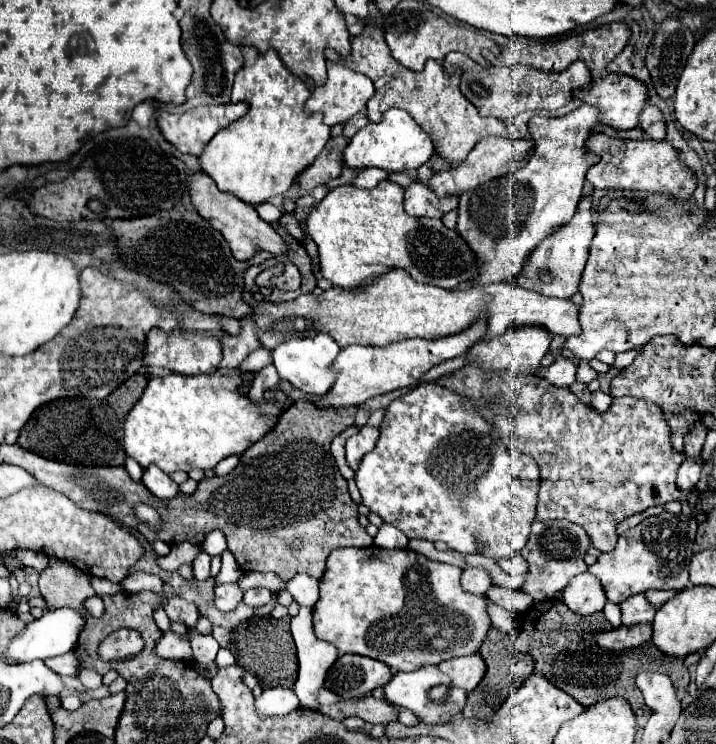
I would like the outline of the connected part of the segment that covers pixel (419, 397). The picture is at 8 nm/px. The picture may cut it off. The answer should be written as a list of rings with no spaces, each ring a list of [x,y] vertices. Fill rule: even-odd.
[[[420,383],[416,389],[388,405],[376,447],[364,455],[356,479],[362,503],[382,517],[384,523],[404,531],[408,539],[444,541],[454,551],[478,551],[478,555],[496,561],[520,553],[526,545],[536,515],[540,487],[536,463],[518,449],[508,449],[502,443],[500,433],[494,431],[464,397],[436,383]]]

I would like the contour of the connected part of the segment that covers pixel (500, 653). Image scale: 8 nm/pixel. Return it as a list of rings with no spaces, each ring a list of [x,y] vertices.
[[[490,629],[484,645],[478,651],[482,655],[482,659],[486,661],[486,677],[482,679],[482,683],[468,693],[466,697],[466,705],[464,705],[464,717],[474,717],[474,719],[482,719],[482,721],[490,721],[492,715],[498,711],[498,707],[508,699],[508,695],[514,693],[514,689],[518,689],[524,681],[524,677],[528,677],[530,673],[534,673],[534,665],[532,665],[532,657],[524,655],[520,651],[514,649],[512,641],[508,641],[508,637],[496,629]]]

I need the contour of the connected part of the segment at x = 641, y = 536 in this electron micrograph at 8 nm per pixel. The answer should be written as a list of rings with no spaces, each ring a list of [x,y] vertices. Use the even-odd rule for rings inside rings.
[[[662,513],[648,517],[634,529],[624,531],[618,537],[614,551],[600,553],[588,571],[600,579],[604,593],[612,603],[622,603],[624,599],[648,589],[686,589],[690,585],[688,563],[694,555],[692,545],[696,527],[696,519],[684,513]]]

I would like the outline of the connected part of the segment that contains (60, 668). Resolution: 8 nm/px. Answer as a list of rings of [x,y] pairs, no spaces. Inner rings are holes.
[[[70,651],[64,655],[49,658],[44,663],[59,675],[74,676],[74,669],[76,669],[76,655],[74,651]]]

